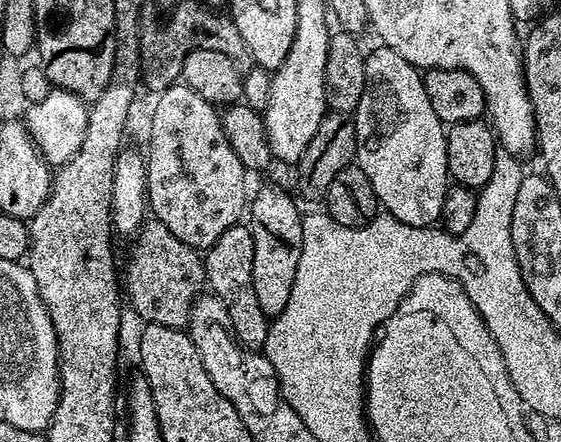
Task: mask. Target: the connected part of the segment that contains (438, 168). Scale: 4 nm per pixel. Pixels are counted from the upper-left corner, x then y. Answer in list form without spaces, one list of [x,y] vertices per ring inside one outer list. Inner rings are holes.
[[[377,46],[365,57],[365,89],[363,98],[359,98],[359,106],[355,113],[357,126],[356,167],[367,174],[371,186],[377,195],[378,205],[388,215],[399,222],[407,222],[407,226],[416,228],[433,228],[440,221],[443,210],[443,198],[451,187],[451,177],[447,166],[446,125],[431,110],[431,102],[427,99],[427,90],[422,73],[414,68],[403,54],[395,54],[395,50]]]

